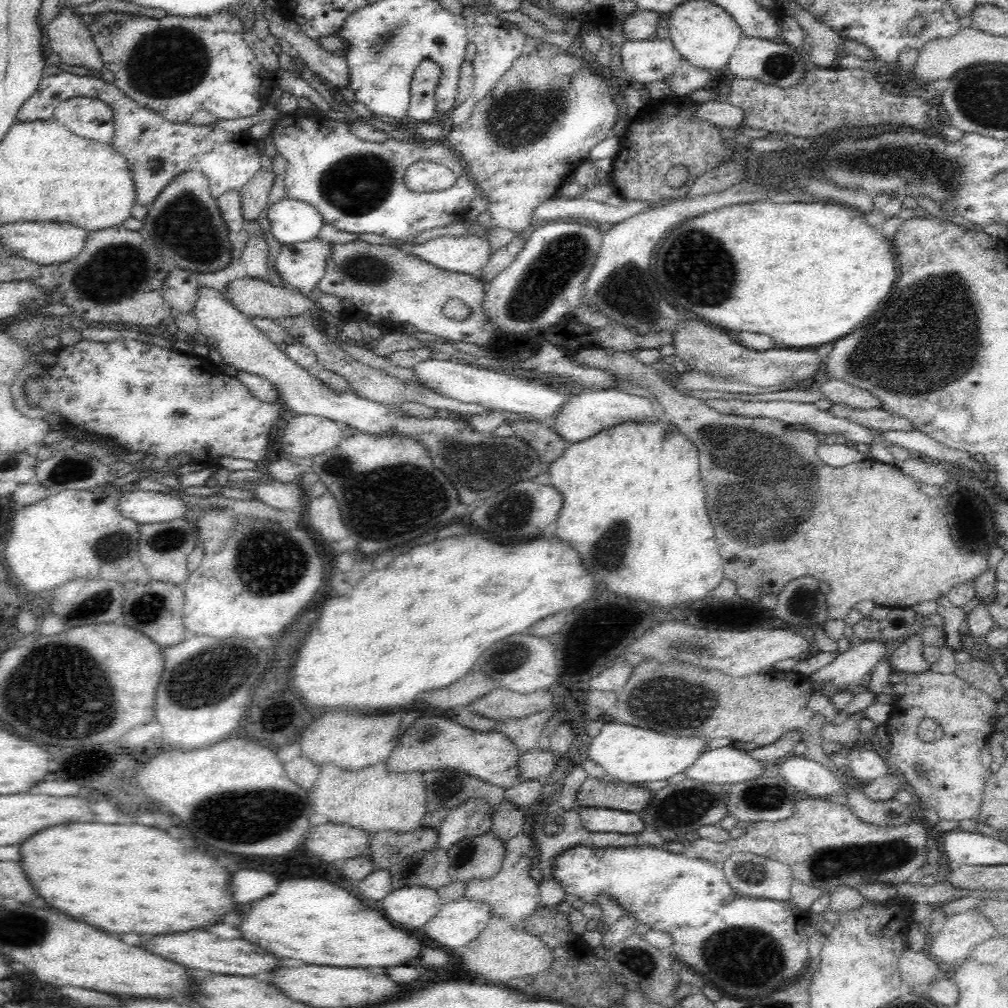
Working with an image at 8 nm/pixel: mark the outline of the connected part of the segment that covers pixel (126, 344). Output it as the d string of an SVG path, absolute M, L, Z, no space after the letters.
M83 339L80 343L67 348L60 348L56 351L61 355L57 358L57 363L52 368L48 368L46 374L36 376L36 378L28 378L24 382L24 393L28 399L30 407L40 407L48 412L52 410L52 414L62 414L66 422L70 422L74 428L82 428L86 430L90 436L104 436L108 440L114 440L116 444L120 444L126 450L134 450L134 452L143 452L146 454L164 454L164 456L176 456L176 454L190 454L194 460L203 463L206 466L212 466L220 457L244 458L244 460L262 460L264 456L268 456L268 438L270 438L270 430L274 426L274 422L280 416L280 408L276 404L263 402L254 397L248 388L240 382L236 377L231 377L222 373L217 364L210 361L207 357L195 354L186 354L178 351L170 351L166 348L160 348L144 341L133 339L118 339L113 342L90 342Z

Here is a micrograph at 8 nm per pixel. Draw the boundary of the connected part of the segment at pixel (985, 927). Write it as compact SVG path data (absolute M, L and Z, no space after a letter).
M968 909L948 917L923 952L941 964L954 964L952 960L964 958L974 946L995 936L995 930L981 912Z

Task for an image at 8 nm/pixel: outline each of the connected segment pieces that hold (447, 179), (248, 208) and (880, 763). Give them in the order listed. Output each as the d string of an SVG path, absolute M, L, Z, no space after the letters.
M416 161L405 172L405 185L420 193L447 189L455 180L456 175L446 165L430 161Z
M260 168L254 178L239 191L244 221L258 221L259 216L267 208L268 193L272 188L274 177L273 170L264 171Z
M859 744L851 750L847 759L849 764L845 769L853 778L863 784L884 776L890 770L887 761L880 754L874 750L865 750Z

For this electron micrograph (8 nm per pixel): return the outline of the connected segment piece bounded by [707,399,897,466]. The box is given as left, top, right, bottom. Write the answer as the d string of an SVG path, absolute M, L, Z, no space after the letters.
M716 399L714 401L708 401L715 407L718 412L728 413L738 416L747 417L768 417L771 419L780 419L782 422L790 425L805 424L808 430L813 432L821 432L822 434L842 434L842 438L852 440L852 442L858 444L868 444L870 446L868 456L870 459L874 459L876 462L882 462L884 464L895 465L897 460L894 458L892 453L887 447L878 443L874 439L874 435L865 426L860 426L854 421L842 418L840 416L834 416L825 410L818 409L814 403L800 403L800 402L789 402L784 400L772 400L772 401L742 401L742 400L726 400Z

